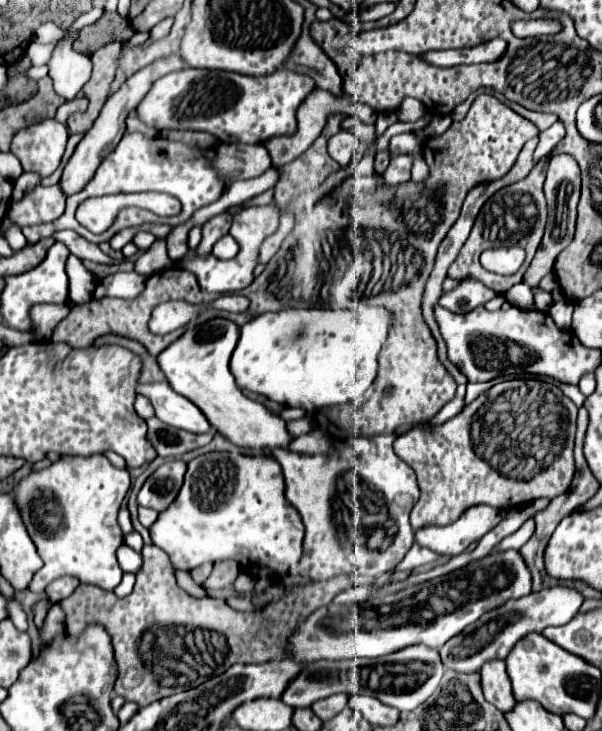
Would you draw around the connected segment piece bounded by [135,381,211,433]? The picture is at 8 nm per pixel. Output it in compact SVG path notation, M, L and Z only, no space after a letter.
M167 381L137 383L135 391L151 401L157 419L163 423L191 433L207 433L211 429L205 415L189 399L173 391Z

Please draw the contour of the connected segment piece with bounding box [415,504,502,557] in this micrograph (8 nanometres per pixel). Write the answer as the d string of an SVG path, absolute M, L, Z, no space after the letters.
M484 504L472 506L464 512L464 516L461 516L456 524L429 525L417 529L415 541L439 555L447 557L459 555L501 521L501 512L499 512L500 510Z

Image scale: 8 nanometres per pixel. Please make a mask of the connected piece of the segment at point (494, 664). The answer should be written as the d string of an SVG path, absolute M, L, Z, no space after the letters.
M489 661L481 667L481 685L483 685L483 693L485 699L489 703L493 703L499 711L509 713L513 711L513 707L517 705L513 691L511 691L511 683L509 683L509 675L507 675L507 667L503 661Z

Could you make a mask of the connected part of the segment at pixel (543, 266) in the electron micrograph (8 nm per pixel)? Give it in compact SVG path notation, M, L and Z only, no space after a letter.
M553 155L549 161L547 169L547 179L545 179L545 198L547 202L547 223L545 227L545 237L541 241L541 247L537 249L523 281L529 287L539 285L539 281L553 271L553 263L557 259L557 253L561 253L573 239L575 233L575 217L577 217L577 203L579 203L579 193L581 193L581 175L579 175L579 165L571 155Z

